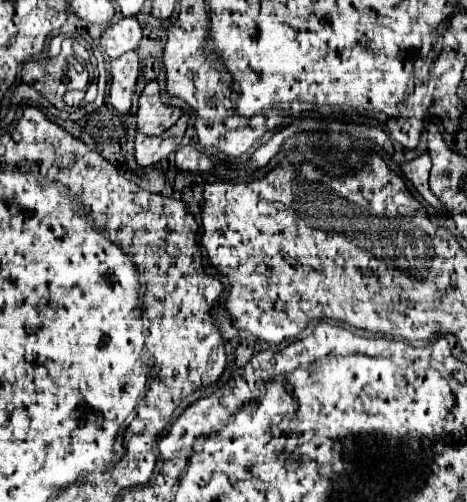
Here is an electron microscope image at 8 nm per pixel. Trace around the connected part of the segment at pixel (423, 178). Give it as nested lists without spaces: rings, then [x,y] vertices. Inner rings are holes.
[[[421,154],[419,158],[401,164],[401,170],[405,172],[405,176],[411,180],[411,184],[417,188],[417,192],[431,204],[435,206],[435,210],[441,214],[443,206],[439,204],[439,200],[433,196],[433,192],[429,190],[429,170],[431,170],[431,160],[429,154]]]

